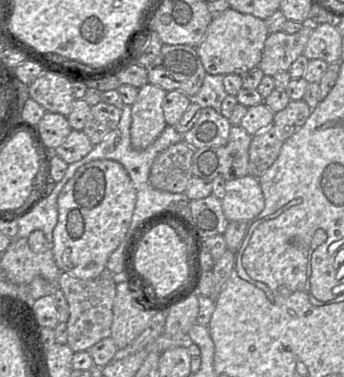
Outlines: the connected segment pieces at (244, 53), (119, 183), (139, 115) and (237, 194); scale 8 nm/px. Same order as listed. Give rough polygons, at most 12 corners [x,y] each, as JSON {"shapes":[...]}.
{"shapes":[[[229,7],[196,51],[207,74],[258,67],[265,20]],[[114,160],[79,167],[57,198],[57,266],[103,274],[136,202]],[[151,83],[131,105],[130,141],[146,149],[167,126],[166,92]],[[258,178],[225,183],[228,221],[249,222],[265,206]]]}

